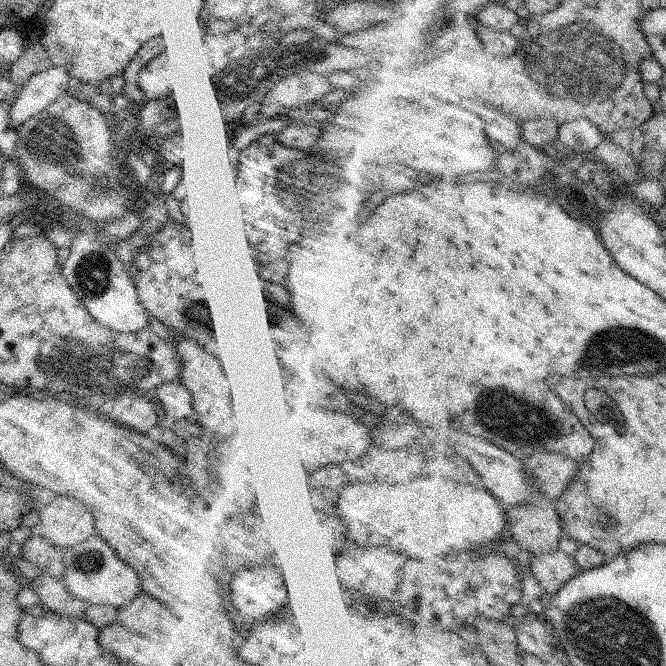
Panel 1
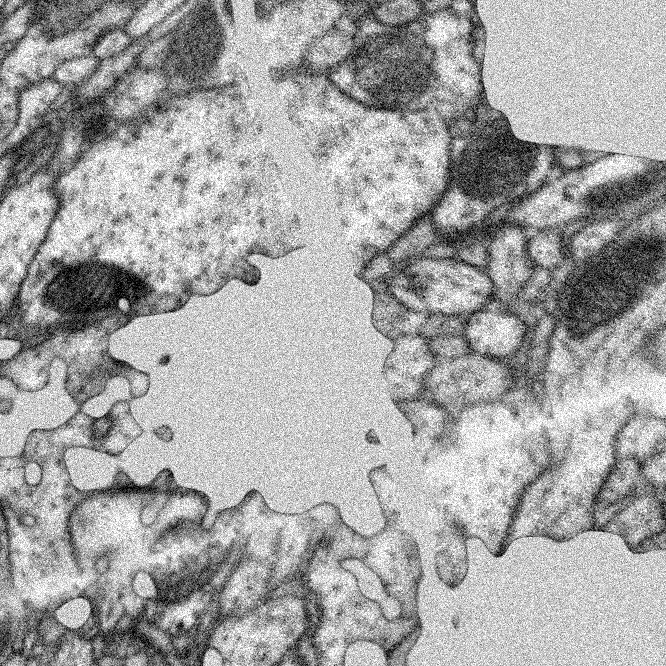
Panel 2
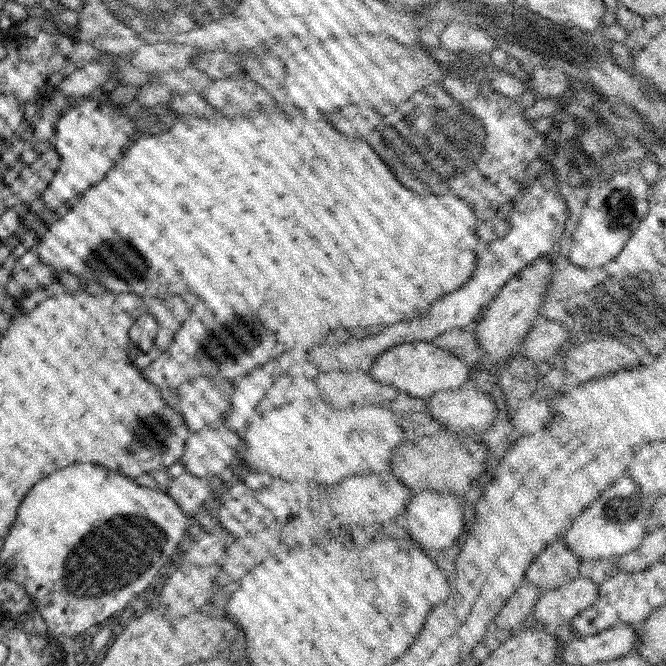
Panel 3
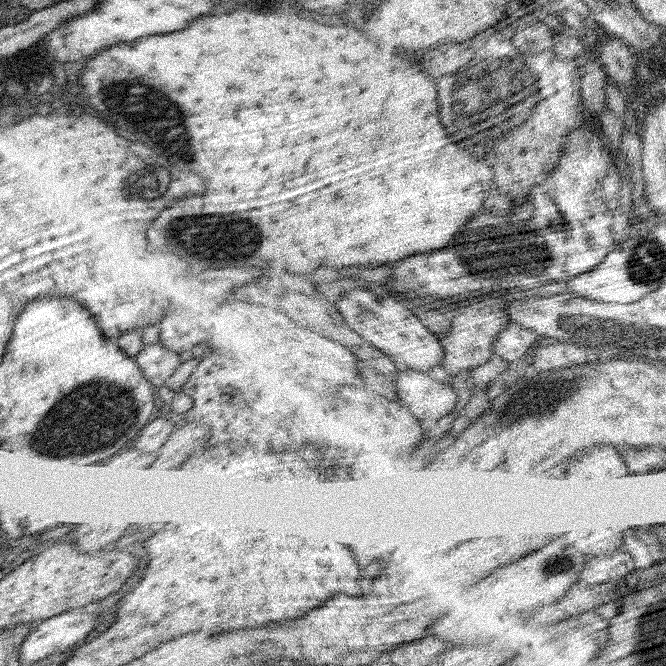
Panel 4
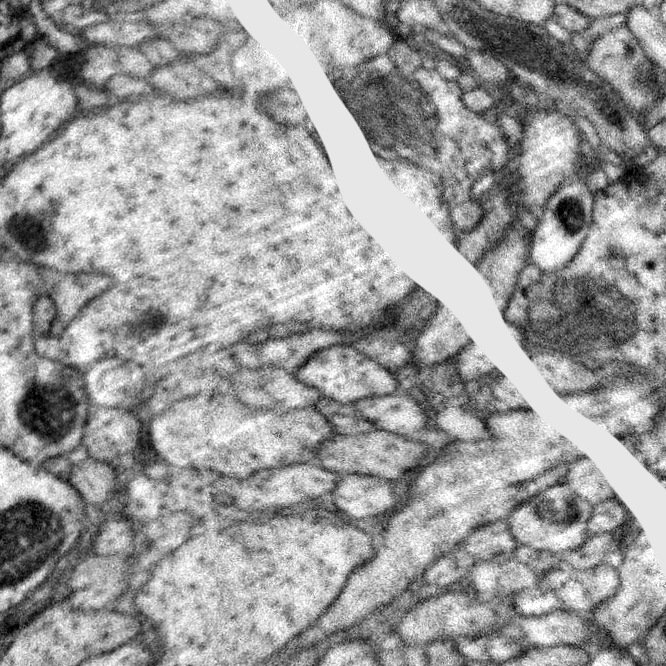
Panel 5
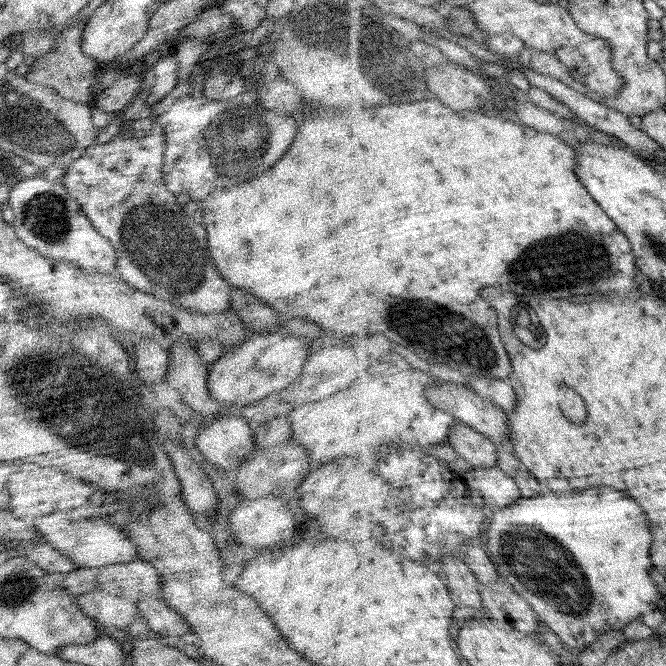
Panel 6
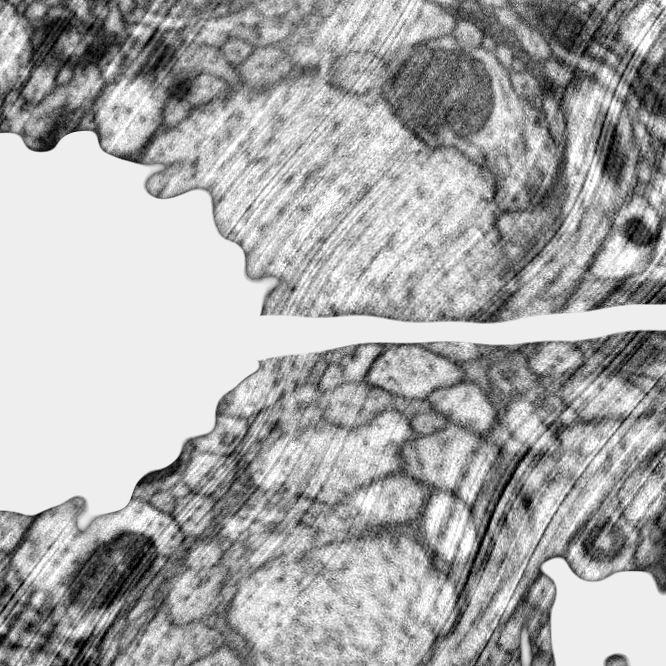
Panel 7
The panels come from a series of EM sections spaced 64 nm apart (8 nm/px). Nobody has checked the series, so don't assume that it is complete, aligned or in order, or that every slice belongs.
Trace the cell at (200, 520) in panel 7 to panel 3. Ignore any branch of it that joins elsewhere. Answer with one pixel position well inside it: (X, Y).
(193, 493)

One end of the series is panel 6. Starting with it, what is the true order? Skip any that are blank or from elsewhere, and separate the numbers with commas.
6, 2, 4, 1, 3, 5, 7

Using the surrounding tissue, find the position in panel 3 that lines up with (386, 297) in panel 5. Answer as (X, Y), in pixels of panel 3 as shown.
(453, 290)

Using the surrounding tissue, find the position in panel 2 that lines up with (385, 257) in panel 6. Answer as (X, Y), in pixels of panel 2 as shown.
(250, 239)

